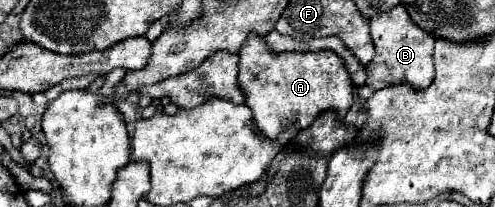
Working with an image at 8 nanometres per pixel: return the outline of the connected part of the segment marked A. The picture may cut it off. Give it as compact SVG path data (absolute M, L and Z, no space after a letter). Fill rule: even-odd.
M253 36L241 48L239 58L239 84L245 92L245 104L251 108L259 130L271 140L277 140L285 128L307 128L327 110L345 116L353 104L353 82L345 62L331 50L273 54L261 36Z

